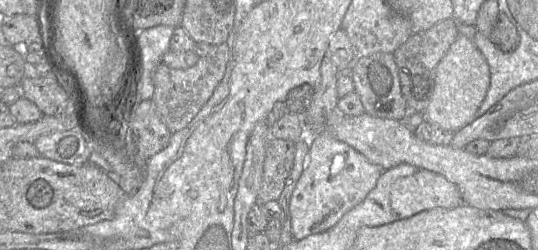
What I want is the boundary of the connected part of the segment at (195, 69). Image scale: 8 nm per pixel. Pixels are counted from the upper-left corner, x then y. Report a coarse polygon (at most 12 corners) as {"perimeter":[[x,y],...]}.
{"perimeter":[[226,43],[187,69],[160,63],[152,101],[173,134],[208,102],[226,72]]}

